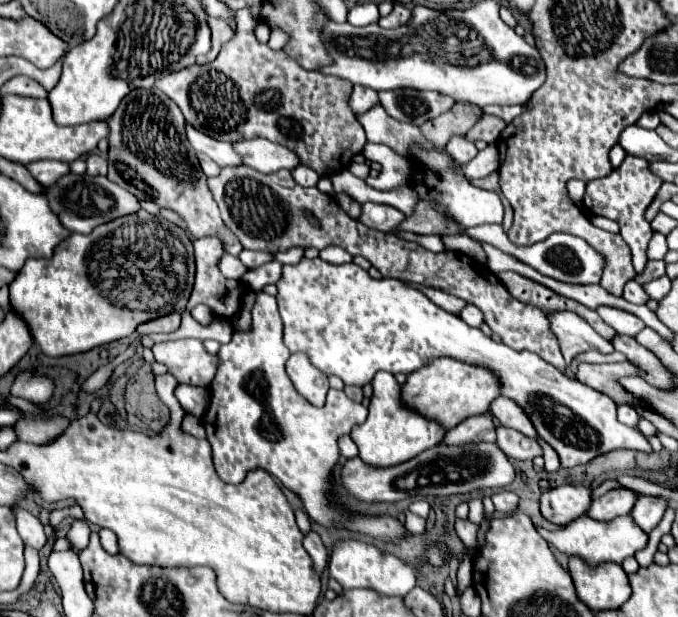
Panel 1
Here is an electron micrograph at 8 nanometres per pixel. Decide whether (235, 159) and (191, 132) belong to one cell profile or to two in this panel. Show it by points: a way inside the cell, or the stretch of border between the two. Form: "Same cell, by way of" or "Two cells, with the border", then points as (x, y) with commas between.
Same cell, by way of (213, 153)

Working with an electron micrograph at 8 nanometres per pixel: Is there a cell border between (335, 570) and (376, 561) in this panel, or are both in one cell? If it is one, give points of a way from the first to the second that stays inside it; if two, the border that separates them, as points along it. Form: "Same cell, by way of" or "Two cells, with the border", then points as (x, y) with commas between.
Same cell, by way of (338, 573), (366, 555)

